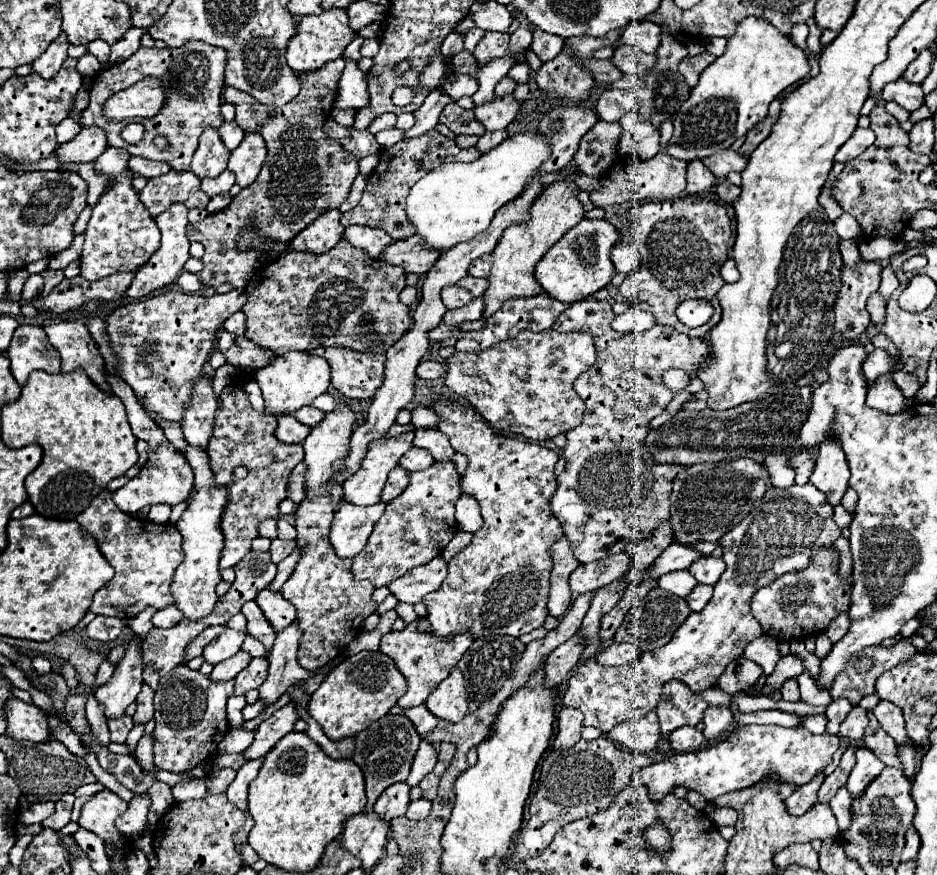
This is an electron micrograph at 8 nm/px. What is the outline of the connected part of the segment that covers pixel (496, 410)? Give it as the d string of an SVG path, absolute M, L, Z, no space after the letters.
M520 332L516 338L480 352L454 352L446 358L444 384L468 400L494 430L544 442L580 426L584 402L572 384L594 360L596 348L590 334Z

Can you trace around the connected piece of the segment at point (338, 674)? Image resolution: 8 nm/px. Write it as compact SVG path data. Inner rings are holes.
M360 652L332 668L328 678L310 696L308 714L322 726L330 740L338 742L342 738L354 738L372 722L386 716L390 708L404 696L406 688L406 678L400 674L392 658L382 652Z

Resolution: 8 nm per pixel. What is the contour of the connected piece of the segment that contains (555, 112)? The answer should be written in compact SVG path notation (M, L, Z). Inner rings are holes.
M558 106L552 108L542 120L538 130L552 140L552 156L540 172L556 172L566 168L582 140L582 136L598 122L594 108L582 106Z

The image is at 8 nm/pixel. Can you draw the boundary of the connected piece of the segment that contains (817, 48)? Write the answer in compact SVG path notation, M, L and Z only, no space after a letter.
M814 18L806 20L806 24L808 24L808 28L810 28L810 34L808 34L808 50L810 50L812 56L818 56L818 54L822 52L822 46L820 46L820 34L822 34L822 30L820 30L818 24L814 22Z

